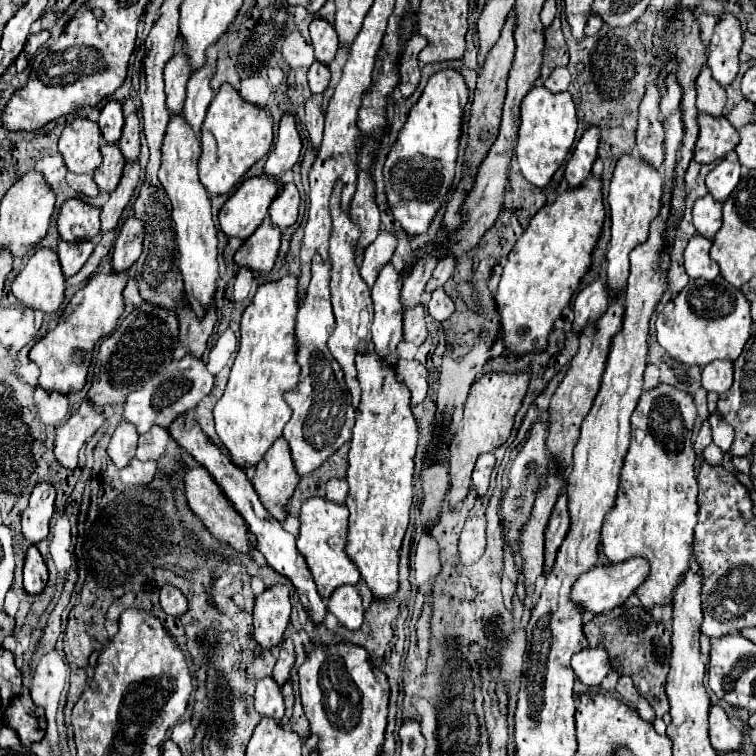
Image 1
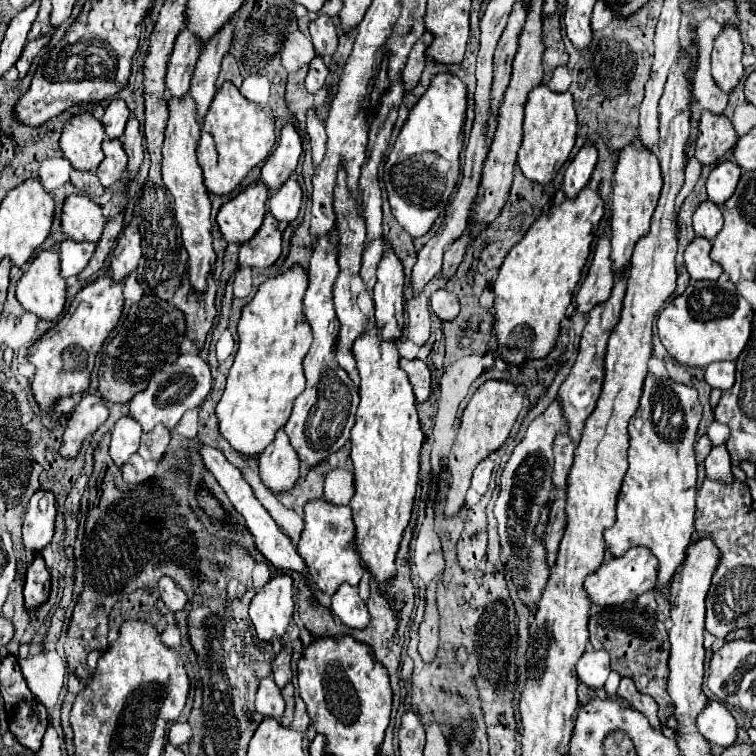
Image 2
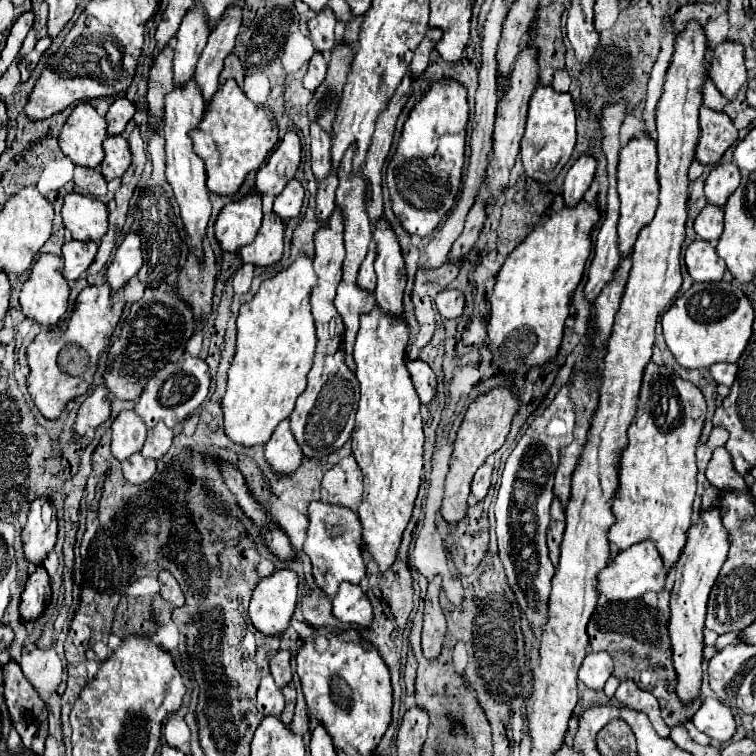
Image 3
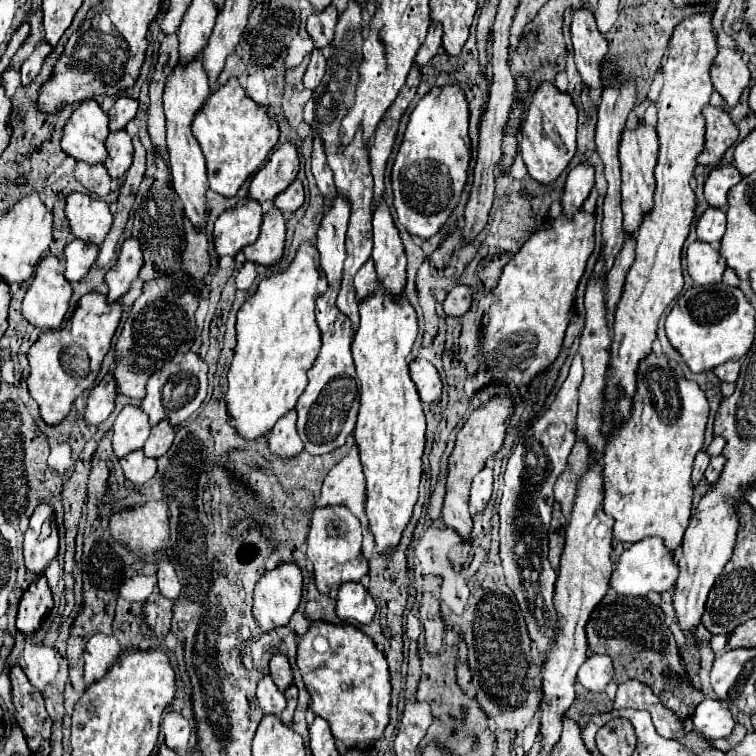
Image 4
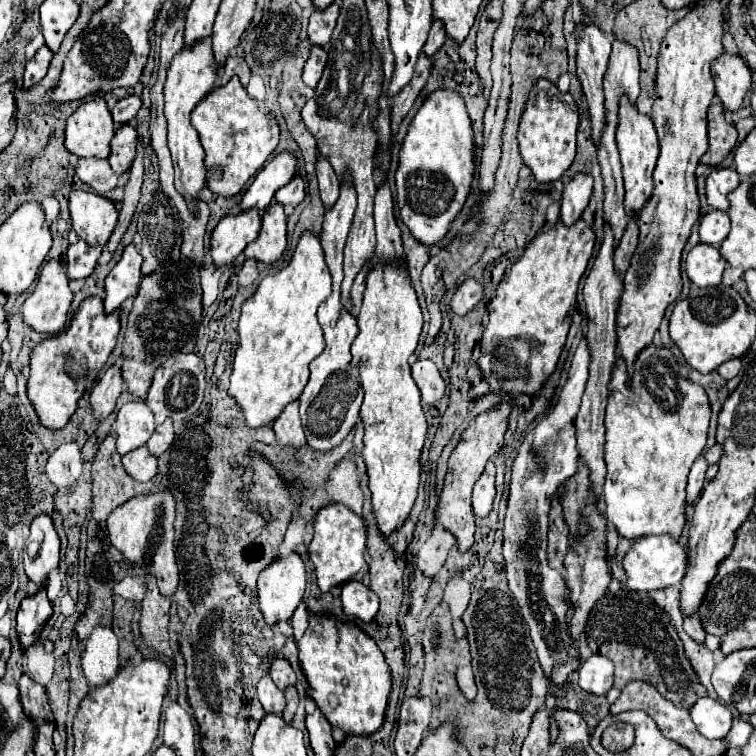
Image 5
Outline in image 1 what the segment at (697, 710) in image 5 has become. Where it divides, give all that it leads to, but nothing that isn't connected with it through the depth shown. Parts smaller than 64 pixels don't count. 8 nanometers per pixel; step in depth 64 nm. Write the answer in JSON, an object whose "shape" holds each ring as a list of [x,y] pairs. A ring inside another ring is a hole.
{"shape":[[[710,706],[708,722],[710,722],[710,742],[716,752],[740,750],[744,742],[744,734],[730,722],[722,706]]]}

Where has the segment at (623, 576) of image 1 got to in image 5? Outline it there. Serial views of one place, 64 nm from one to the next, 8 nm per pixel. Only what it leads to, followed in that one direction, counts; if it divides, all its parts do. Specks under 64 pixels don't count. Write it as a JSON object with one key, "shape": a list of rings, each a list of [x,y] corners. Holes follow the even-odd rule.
{"shape":[[[644,536],[634,542],[622,560],[624,570],[628,574],[626,590],[630,592],[652,592],[658,588],[668,588],[678,584],[688,570],[688,544],[676,540],[672,536]]]}

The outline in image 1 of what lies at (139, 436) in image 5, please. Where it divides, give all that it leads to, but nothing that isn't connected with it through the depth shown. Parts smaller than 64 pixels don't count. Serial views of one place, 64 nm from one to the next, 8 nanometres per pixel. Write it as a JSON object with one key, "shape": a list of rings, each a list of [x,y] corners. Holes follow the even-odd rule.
{"shape":[[[122,420],[118,428],[112,434],[112,440],[108,444],[108,456],[116,464],[116,468],[124,468],[136,454],[136,442],[138,442],[138,432],[134,424],[128,424]]]}

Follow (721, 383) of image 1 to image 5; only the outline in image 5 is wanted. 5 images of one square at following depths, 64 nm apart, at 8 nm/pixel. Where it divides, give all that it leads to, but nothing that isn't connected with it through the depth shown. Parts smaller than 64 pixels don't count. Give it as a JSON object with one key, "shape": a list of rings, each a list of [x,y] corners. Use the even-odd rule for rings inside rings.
{"shape":[[[728,360],[728,362],[724,362],[724,364],[718,368],[718,374],[720,374],[722,378],[726,378],[726,380],[734,378],[738,372],[740,372],[740,360]]]}

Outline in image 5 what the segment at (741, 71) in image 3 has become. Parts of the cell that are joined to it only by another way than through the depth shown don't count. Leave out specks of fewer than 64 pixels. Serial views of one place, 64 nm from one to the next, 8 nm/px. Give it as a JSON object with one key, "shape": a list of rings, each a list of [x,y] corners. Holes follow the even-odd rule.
{"shape":[[[722,54],[712,66],[716,94],[726,112],[736,112],[750,90],[750,68],[736,54]]]}

